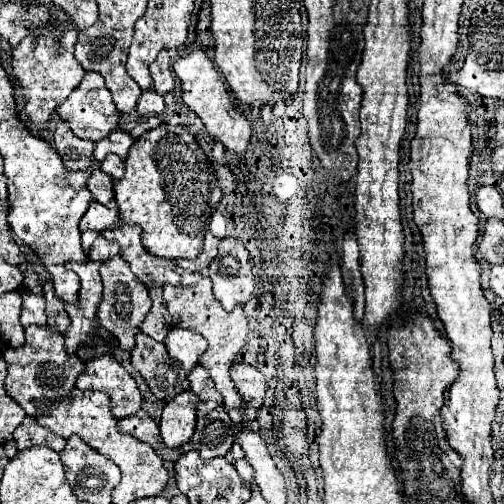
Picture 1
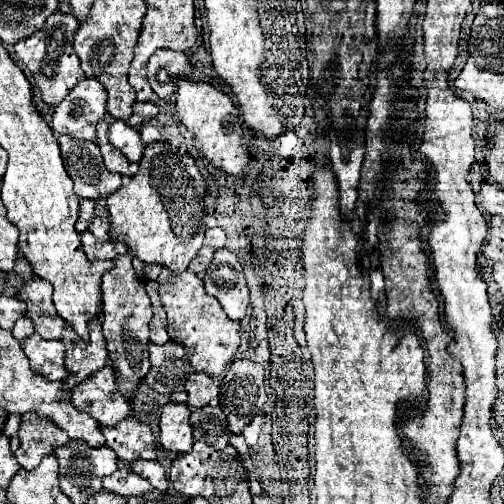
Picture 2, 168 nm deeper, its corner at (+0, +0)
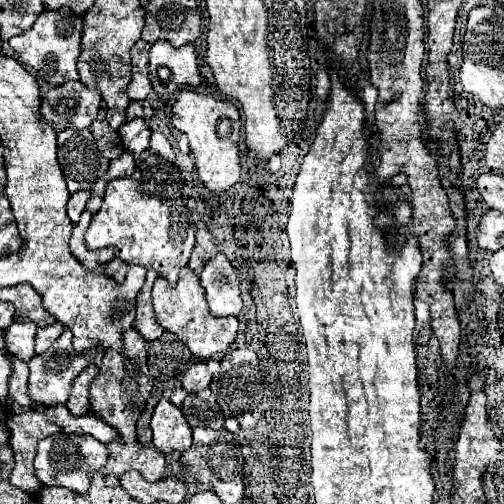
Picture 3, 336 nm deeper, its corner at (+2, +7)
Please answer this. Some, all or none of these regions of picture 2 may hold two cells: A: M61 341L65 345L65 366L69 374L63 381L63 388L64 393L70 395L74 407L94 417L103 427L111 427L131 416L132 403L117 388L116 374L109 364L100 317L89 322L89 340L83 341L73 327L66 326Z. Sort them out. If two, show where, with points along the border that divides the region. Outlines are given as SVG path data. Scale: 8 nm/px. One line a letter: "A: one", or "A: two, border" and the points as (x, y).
A: two, border (108, 364), (95, 370), (78, 382), (69, 393)

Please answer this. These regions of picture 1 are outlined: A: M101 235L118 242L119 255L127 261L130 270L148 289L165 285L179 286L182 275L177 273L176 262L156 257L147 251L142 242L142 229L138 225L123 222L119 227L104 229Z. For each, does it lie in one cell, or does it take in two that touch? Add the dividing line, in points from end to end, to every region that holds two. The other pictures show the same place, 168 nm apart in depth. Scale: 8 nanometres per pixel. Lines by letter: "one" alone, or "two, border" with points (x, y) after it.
A: one

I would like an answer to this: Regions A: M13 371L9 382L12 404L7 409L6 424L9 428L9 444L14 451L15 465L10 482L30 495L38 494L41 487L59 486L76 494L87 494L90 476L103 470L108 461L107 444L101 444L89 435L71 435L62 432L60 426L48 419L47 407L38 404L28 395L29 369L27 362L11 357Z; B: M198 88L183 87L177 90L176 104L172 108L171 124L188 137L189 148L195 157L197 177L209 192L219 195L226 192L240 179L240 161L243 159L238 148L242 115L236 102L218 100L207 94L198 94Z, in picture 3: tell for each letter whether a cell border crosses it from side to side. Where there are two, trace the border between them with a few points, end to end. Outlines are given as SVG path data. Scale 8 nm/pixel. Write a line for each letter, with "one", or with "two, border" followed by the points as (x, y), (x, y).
A: two, border (60, 431), (44, 437), (36, 446), (36, 453), (33, 457), (34, 473), (42, 485)
B: one

